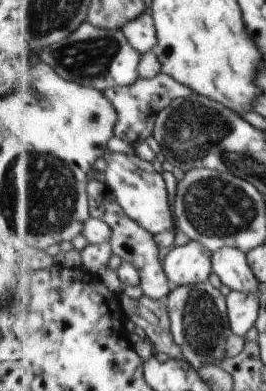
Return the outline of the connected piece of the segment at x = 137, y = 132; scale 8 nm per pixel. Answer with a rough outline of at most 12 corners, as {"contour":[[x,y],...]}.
{"contour":[[163,72],[112,87],[117,135],[136,148],[153,137],[154,120],[176,99],[193,95]]}

